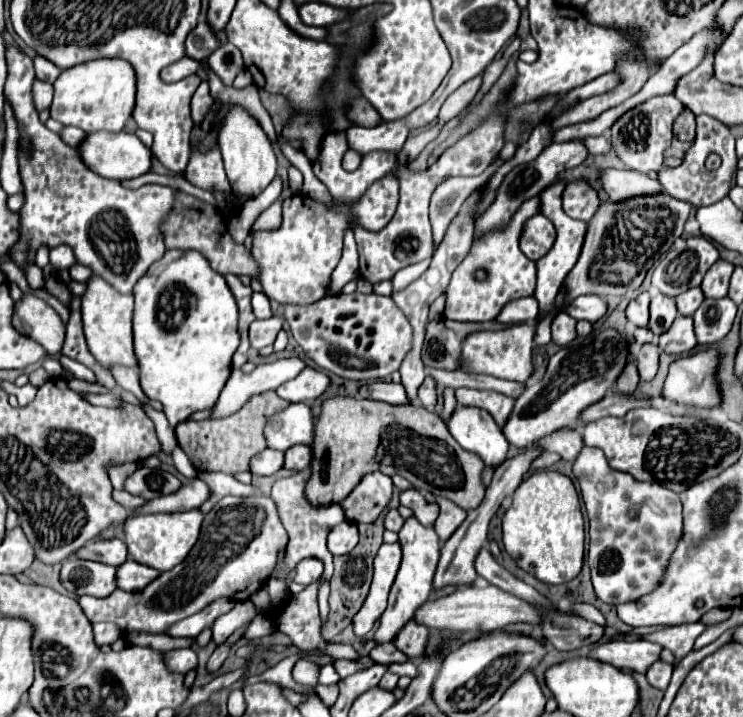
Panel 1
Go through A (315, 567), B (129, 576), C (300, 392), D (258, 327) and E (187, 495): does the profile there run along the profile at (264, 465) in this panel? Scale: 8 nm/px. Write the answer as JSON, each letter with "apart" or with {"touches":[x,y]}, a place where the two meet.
{"A":"apart","B":"apart","C":"apart","D":"apart","E":"apart"}

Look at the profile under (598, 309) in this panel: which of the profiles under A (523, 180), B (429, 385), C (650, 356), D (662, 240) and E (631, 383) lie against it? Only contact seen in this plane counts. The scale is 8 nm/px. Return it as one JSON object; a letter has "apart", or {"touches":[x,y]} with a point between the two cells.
{"A":"apart","B":"apart","C":"apart","D":{"touches":[585,294]},"E":"apart"}

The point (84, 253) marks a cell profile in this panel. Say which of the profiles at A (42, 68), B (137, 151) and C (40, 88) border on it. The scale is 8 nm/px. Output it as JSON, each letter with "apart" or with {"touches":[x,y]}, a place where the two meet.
{"A":{"touches":[34,68]},"B":{"touches":[93,171]},"C":{"touches":[32,96]}}

